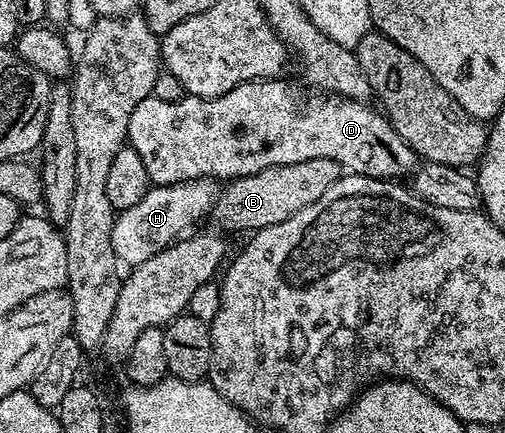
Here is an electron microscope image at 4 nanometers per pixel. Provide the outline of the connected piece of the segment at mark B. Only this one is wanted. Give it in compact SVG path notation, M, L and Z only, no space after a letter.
M312 158L308 162L296 162L288 166L272 166L268 170L260 170L256 174L240 176L229 181L219 191L218 200L212 209L217 227L231 228L234 232L253 234L260 228L276 226L276 222L284 222L284 218L292 218L304 206L312 206L316 198L326 193L344 174L341 164L329 158Z

